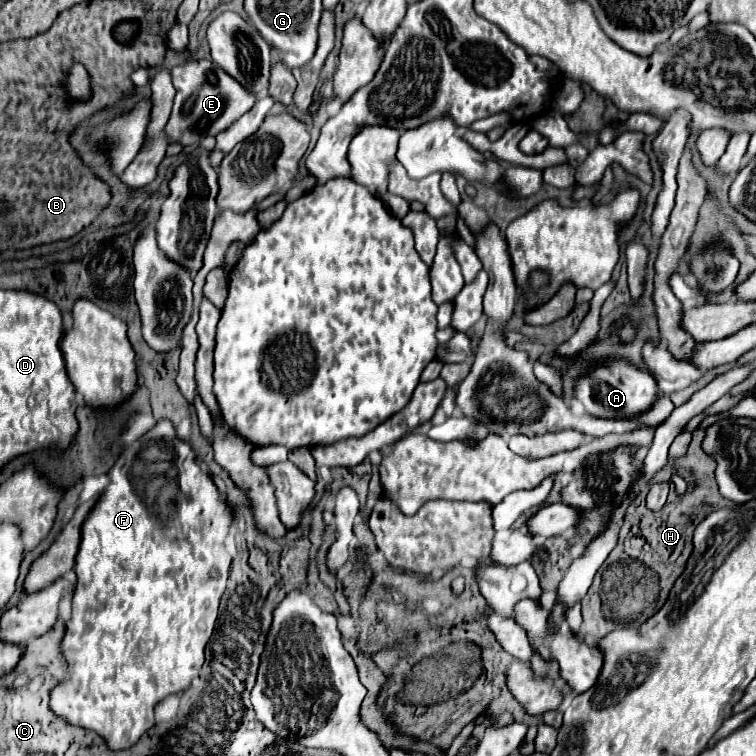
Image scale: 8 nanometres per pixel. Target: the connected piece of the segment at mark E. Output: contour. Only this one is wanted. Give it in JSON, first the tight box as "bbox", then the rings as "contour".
{"bbox":[165,59,257,145],"contour":[[[209,59],[187,61],[179,67],[173,67],[171,75],[177,95],[165,131],[169,141],[179,141],[181,145],[197,145],[201,137],[217,135],[219,131],[227,129],[227,125],[237,121],[243,113],[247,113],[257,101],[255,93],[251,93]]]}

